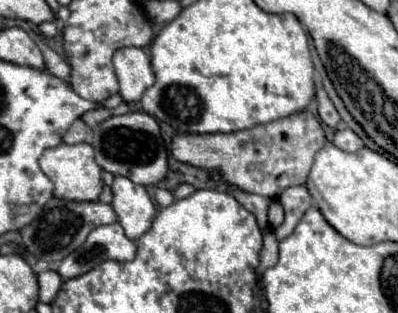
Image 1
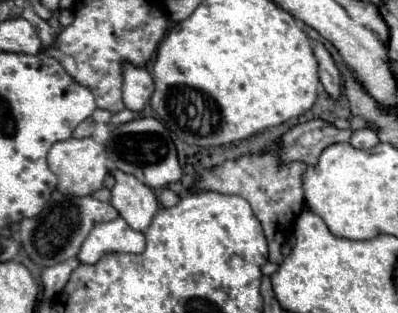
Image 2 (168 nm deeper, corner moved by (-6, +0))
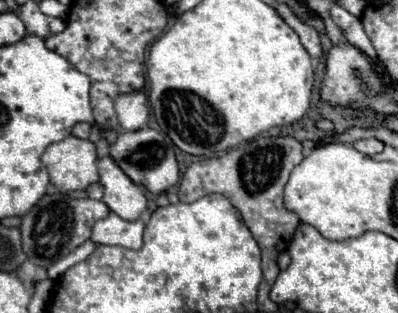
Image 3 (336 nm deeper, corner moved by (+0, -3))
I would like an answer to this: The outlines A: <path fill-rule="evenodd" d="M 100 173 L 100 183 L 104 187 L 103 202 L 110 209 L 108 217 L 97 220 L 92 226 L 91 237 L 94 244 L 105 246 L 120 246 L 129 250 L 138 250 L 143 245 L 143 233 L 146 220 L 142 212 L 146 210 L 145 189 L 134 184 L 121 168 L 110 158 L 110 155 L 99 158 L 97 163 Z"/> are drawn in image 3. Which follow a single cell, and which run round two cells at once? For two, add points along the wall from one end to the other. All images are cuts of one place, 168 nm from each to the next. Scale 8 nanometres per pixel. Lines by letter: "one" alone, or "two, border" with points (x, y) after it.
A: two, border (111, 211), (128, 220), (143, 218)

